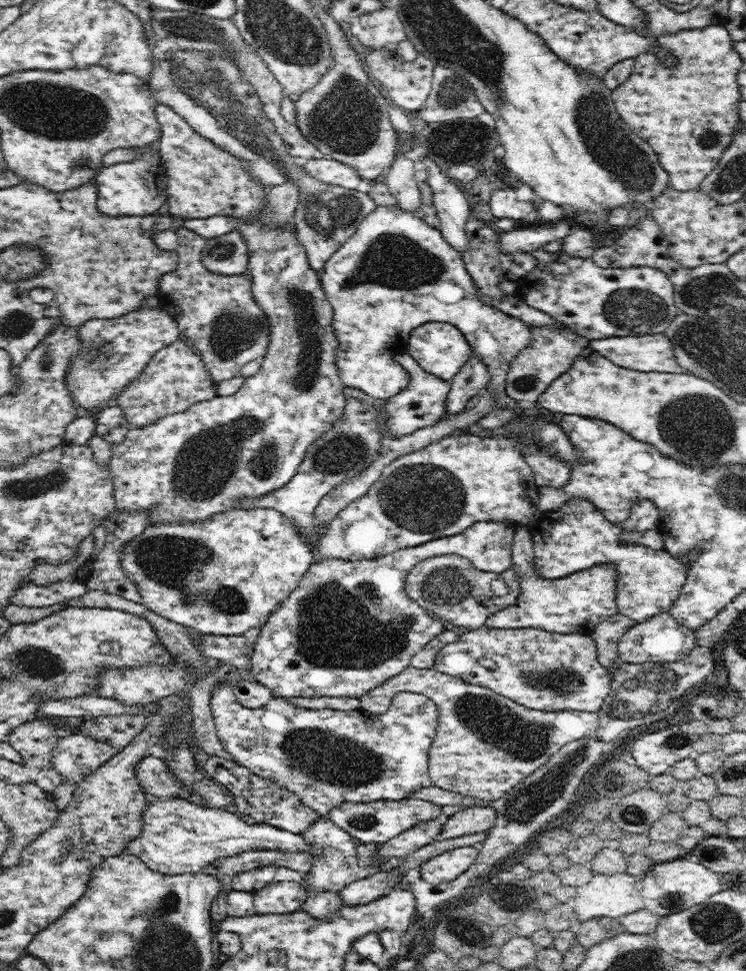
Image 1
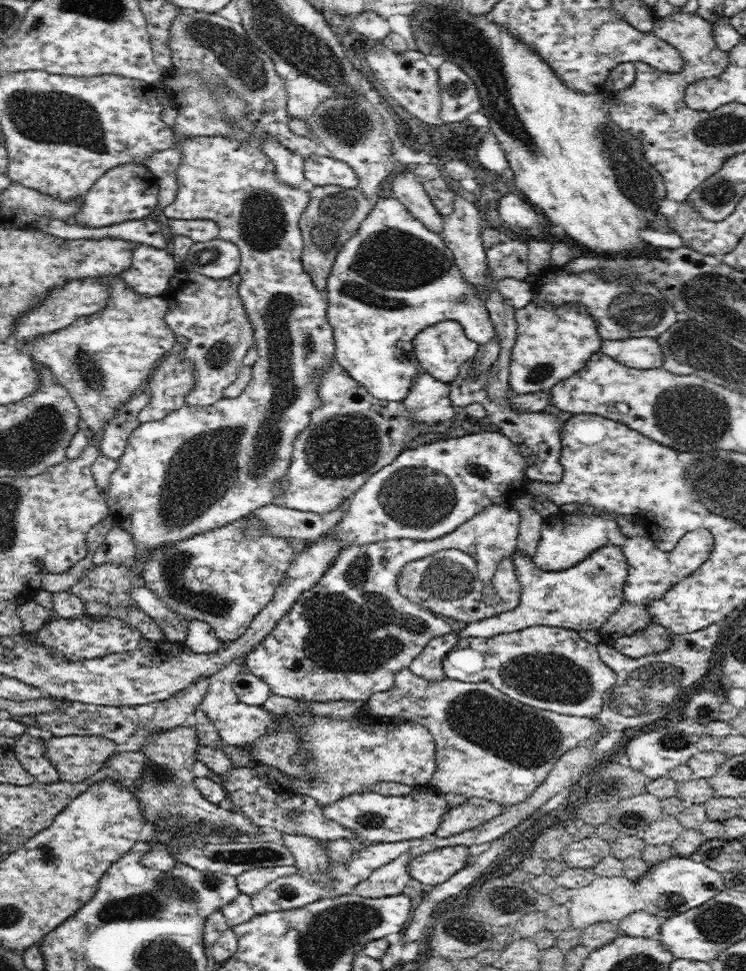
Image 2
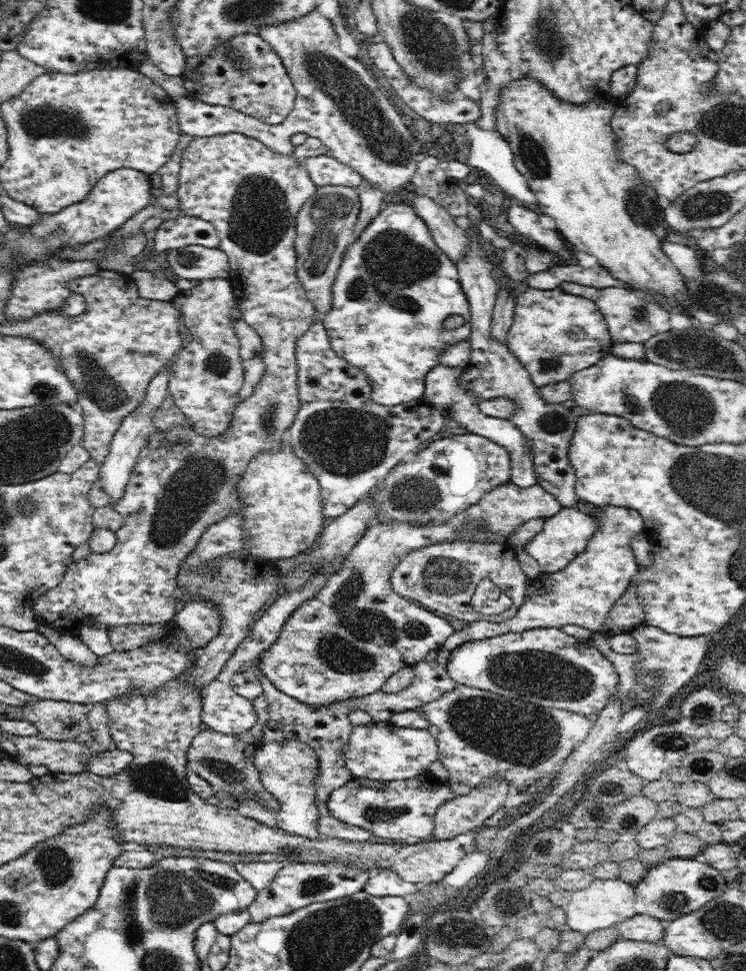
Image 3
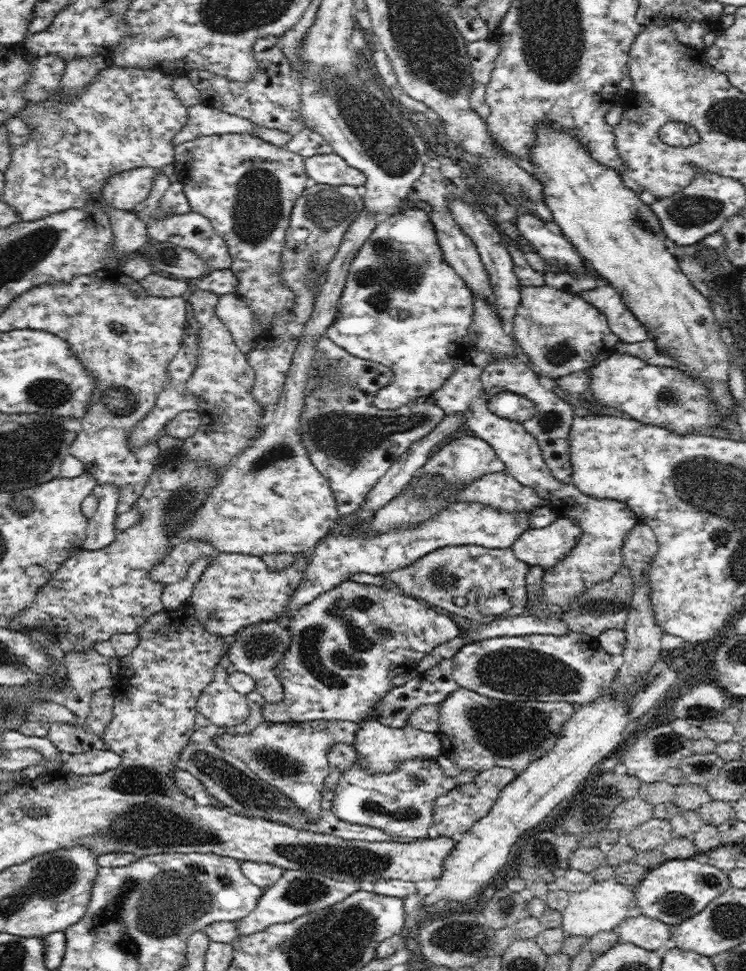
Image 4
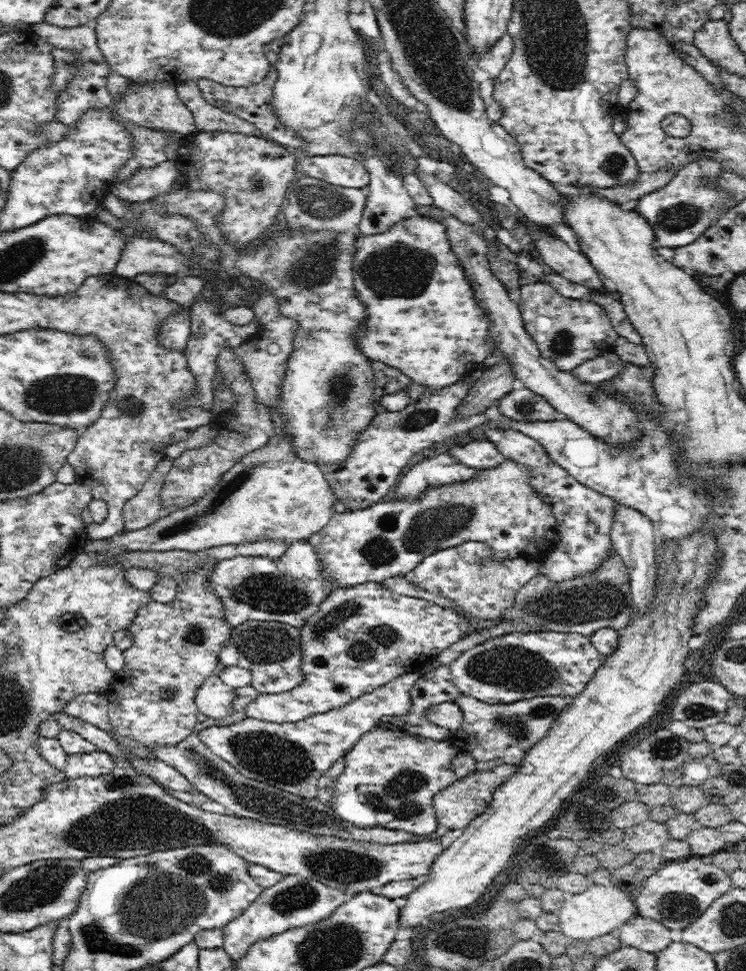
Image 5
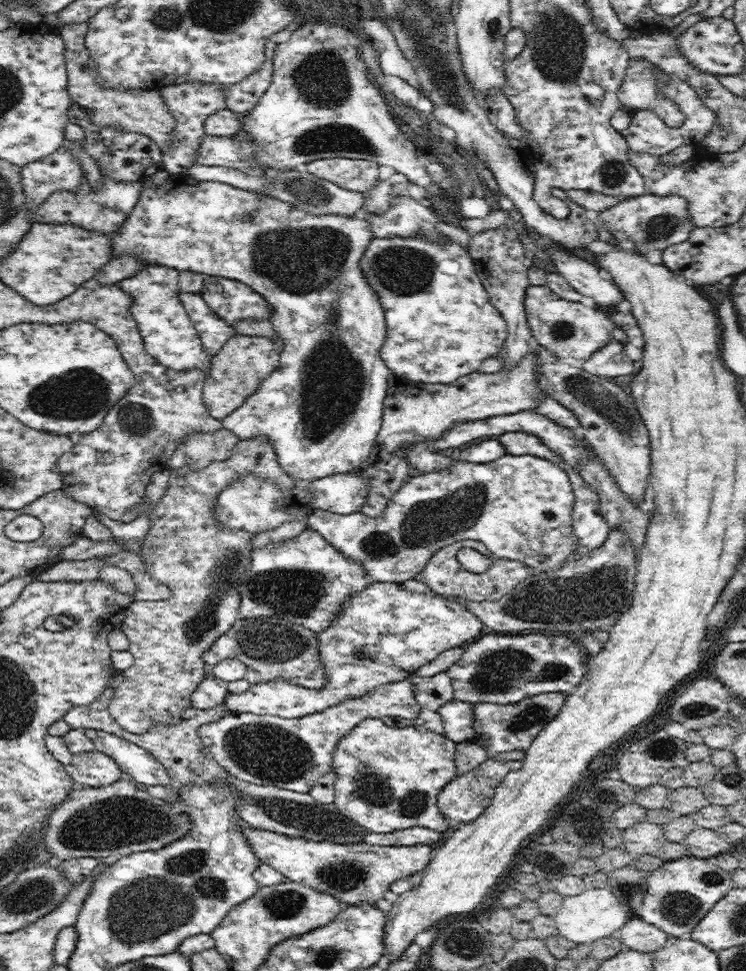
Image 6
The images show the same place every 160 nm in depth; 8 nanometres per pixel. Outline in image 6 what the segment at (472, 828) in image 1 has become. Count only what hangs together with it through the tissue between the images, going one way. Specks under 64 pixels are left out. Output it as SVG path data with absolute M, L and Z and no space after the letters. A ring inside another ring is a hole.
M492 756L486 762L479 764L476 769L464 774L458 773L438 793L437 805L447 820L458 820L460 823L473 821L478 818L490 806L496 787L504 780L504 777L515 770L522 768L523 761L498 761Z

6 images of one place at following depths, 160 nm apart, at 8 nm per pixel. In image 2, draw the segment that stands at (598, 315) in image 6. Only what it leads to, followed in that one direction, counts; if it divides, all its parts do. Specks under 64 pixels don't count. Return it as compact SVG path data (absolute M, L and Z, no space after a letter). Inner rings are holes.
M533 300L514 310L516 342L510 352L510 390L515 394L549 392L552 387L586 366L591 354L601 350L603 338L599 335L593 316L577 302L564 306L536 304Z

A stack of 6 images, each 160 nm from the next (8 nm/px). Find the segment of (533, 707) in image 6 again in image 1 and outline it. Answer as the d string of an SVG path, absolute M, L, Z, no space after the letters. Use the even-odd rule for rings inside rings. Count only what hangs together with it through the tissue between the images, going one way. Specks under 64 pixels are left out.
M408 666L404 672L375 686L359 698L364 711L382 714L399 692L423 694L438 707L438 726L429 748L428 768L431 781L444 790L482 801L500 798L511 787L570 741L597 732L599 714L588 711L541 711L526 708L501 694L470 684L432 669Z

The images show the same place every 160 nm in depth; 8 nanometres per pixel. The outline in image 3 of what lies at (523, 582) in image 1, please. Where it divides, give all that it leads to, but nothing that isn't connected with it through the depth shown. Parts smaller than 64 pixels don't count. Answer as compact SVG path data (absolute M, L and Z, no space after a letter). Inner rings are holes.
M606 504L600 509L597 515L592 515L594 519L598 519L599 530L588 542L586 550L576 556L564 570L530 578L524 604L512 618L502 622L494 622L487 618L471 622L467 627L459 628L452 633L442 647L453 651L468 641L480 641L506 632L561 628L566 624L574 624L591 631L602 629L614 602L624 594L638 572L632 540L636 534L643 533L643 518L637 510L625 506Z

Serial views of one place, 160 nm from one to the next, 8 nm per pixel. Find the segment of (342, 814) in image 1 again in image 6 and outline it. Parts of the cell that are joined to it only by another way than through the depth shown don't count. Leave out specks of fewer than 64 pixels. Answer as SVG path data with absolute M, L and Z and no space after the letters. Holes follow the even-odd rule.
M364 718L340 738L332 760L336 772L333 803L362 828L391 833L423 826L446 831L447 818L437 805L438 793L457 774L455 743L424 725L391 727L380 718Z

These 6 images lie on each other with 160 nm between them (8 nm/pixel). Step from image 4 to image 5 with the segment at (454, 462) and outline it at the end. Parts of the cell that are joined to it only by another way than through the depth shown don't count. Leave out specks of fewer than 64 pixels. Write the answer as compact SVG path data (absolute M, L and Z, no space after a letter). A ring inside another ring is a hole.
M487 438L472 439L463 445L454 444L448 454L464 466L478 470L500 467L505 462L496 445Z

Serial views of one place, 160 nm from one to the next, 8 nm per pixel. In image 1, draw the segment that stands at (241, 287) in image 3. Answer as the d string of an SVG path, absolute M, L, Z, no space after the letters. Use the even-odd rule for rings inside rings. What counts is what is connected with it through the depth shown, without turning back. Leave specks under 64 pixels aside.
M157 103L155 108L155 115L157 121L161 124L161 136L158 140L158 155L165 164L165 174L168 175L167 180L167 202L169 204L169 213L171 216L182 216L184 219L193 218L208 218L214 215L226 215L236 219L236 231L244 237L246 247L248 247L248 268L247 272L252 277L252 295L256 299L256 303L268 317L270 321L270 342L266 346L266 354L263 356L263 361L260 370L245 379L244 384L240 390L232 396L216 396L213 400L197 403L190 406L187 410L177 414L170 414L165 418L160 418L160 421L146 426L145 428L130 427L126 437L122 442L112 445L112 454L110 454L110 475L112 475L112 482L114 483L114 500L116 501L115 509L117 512L138 512L144 511L148 513L151 519L149 526L156 526L156 524L186 524L190 522L204 522L208 517L214 516L219 512L224 512L226 509L239 508L236 501L241 498L255 499L264 497L270 492L281 489L285 484L288 484L292 477L298 472L300 464L308 451L308 446L314 444L316 438L323 436L343 415L344 408L347 404L346 396L344 395L345 386L339 379L336 353L338 352L339 342L337 341L333 326L333 308L327 299L324 292L321 280L318 273L310 267L307 259L305 248L300 244L297 239L297 231L295 227L290 224L286 226L268 226L263 222L261 214L267 205L267 188L260 185L257 180L252 178L249 171L249 164L245 160L236 158L234 154L230 154L227 150L216 146L211 140L200 136L183 118L174 112L169 106Z

